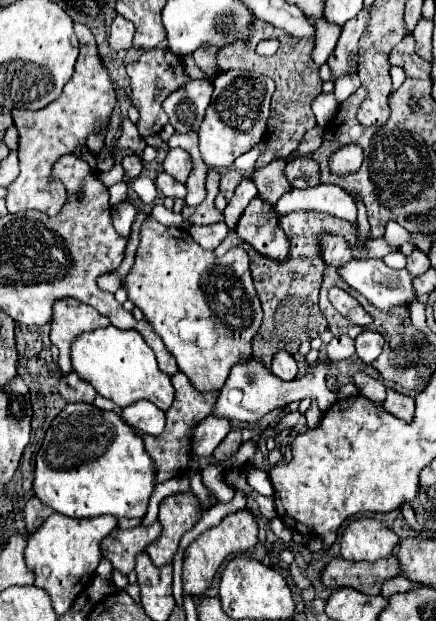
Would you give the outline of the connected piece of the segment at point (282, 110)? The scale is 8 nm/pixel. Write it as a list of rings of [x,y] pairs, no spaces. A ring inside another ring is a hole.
[[[255,18],[251,22],[251,32],[247,40],[237,40],[231,46],[225,46],[223,52],[219,52],[221,70],[251,70],[255,74],[269,76],[275,82],[275,94],[271,98],[271,116],[267,120],[267,132],[265,132],[265,140],[269,140],[269,146],[259,156],[257,168],[263,168],[275,158],[287,158],[293,150],[297,150],[303,134],[317,124],[311,112],[311,102],[321,94],[323,80],[319,76],[319,66],[311,58],[311,52],[313,52],[313,40],[293,38],[281,32],[279,28],[271,26],[269,22]],[[267,38],[277,38],[281,46],[273,56],[259,56],[255,52],[255,46]]]

